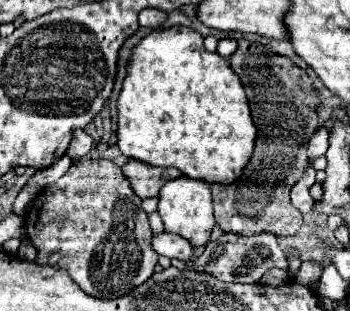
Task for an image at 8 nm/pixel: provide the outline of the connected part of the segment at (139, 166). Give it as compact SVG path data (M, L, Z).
M129 159L127 165L123 167L123 173L125 177L131 181L131 187L133 191L141 197L141 199L147 199L147 197L157 197L161 187L163 187L163 181L171 181L171 179L177 179L181 177L183 173L181 171L175 171L175 169L161 169L161 167L151 167L147 163L139 163L135 159Z

